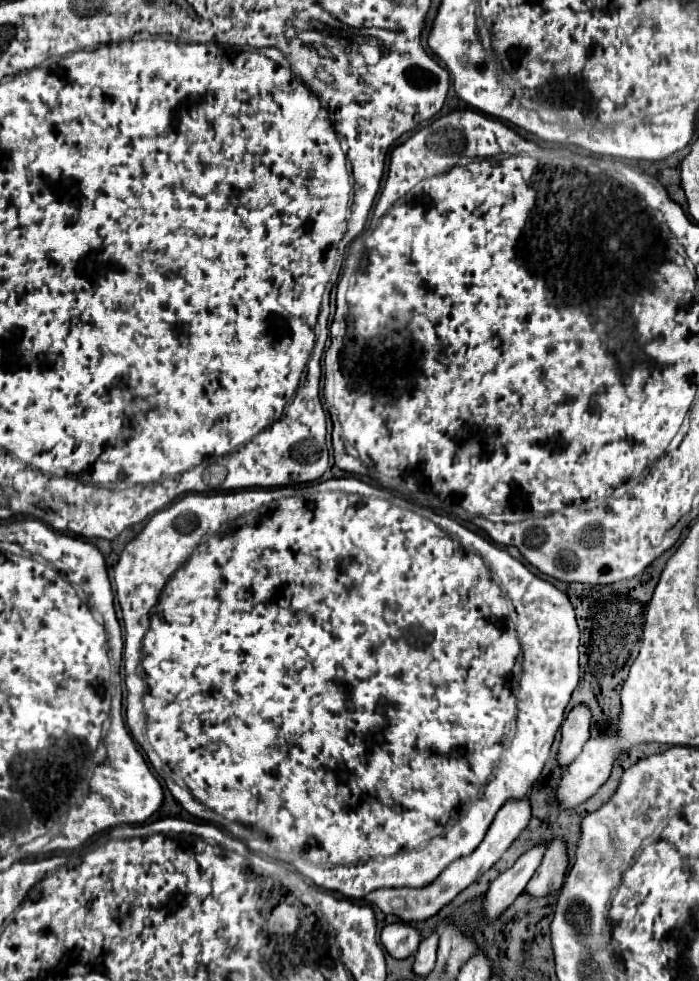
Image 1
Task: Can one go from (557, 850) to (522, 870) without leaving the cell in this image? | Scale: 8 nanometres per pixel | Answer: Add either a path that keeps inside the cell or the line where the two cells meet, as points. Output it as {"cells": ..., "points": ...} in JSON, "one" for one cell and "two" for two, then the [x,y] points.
{"cells":"two","points":[[524,892],[527,883],[529,883],[535,871],[541,866],[549,843]]}

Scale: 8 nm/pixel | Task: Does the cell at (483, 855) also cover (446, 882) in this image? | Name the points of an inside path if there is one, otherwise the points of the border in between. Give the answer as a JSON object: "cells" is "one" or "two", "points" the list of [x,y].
{"cells":"one","points":[[467,874]]}

